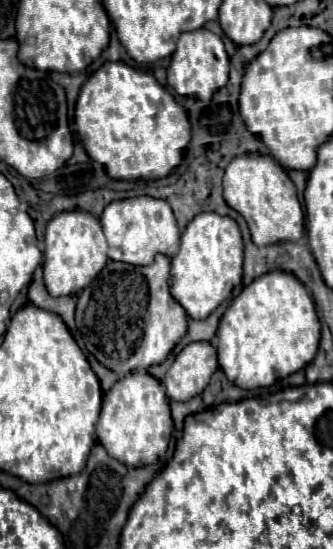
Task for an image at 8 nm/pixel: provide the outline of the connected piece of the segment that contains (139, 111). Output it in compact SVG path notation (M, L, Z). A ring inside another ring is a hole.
M105 63L87 79L75 105L75 125L89 157L101 163L111 179L121 181L167 177L181 163L183 151L191 141L191 125L185 109L177 105L173 95L165 91L153 75L133 69L125 63Z

